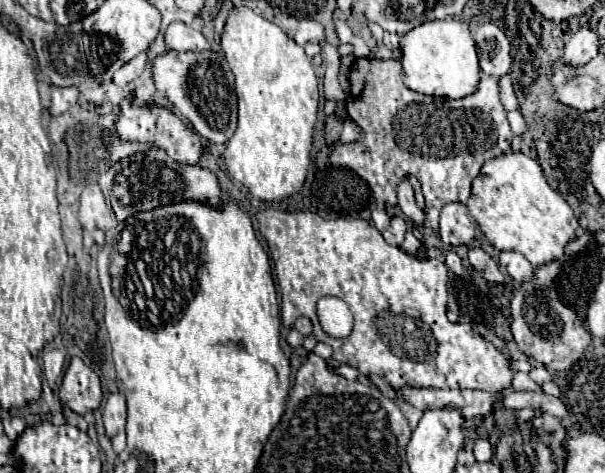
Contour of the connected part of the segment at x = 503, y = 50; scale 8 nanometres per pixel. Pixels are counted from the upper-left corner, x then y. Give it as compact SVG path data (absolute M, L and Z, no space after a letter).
M492 23L480 25L474 31L474 41L476 41L482 73L492 77L502 77L510 71L512 65L510 41L496 25Z

